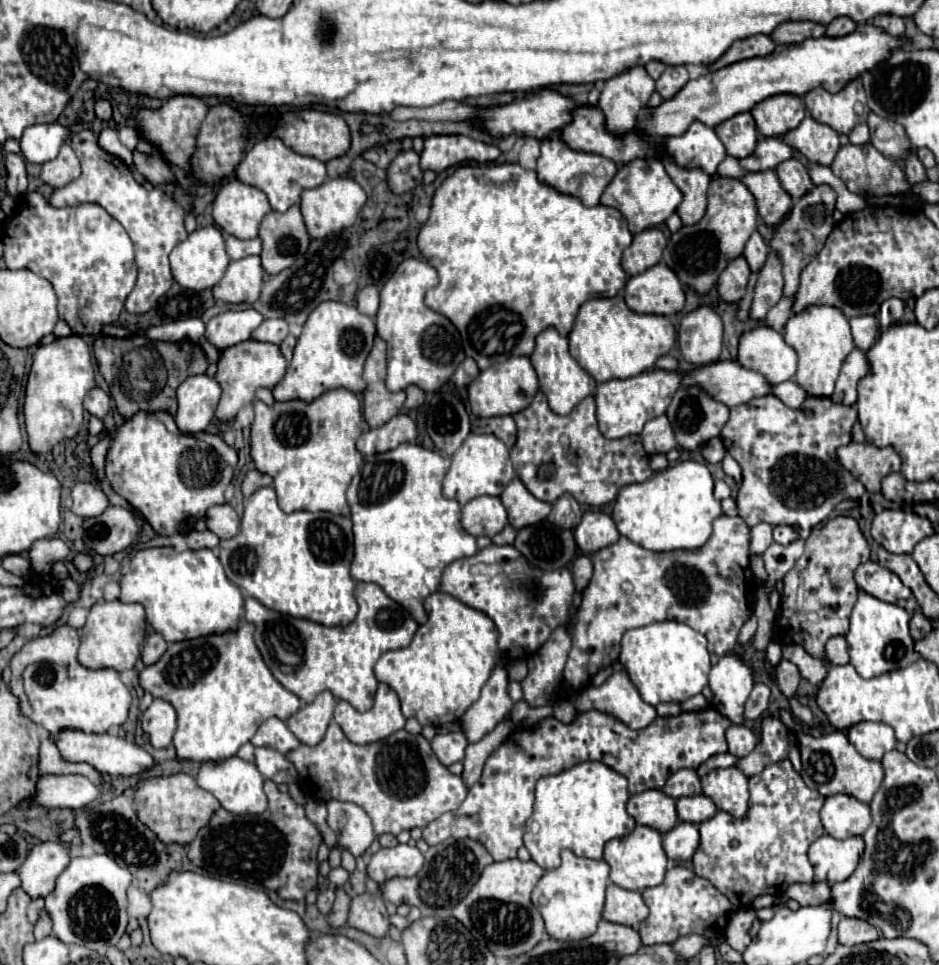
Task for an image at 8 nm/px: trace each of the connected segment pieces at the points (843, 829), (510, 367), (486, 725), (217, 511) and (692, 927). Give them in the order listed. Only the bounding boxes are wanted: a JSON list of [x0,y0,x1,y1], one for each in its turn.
[[821,794,871,836],[469,356,539,418],[459,670,511,742],[207,504,239,538],[639,866,733,946]]

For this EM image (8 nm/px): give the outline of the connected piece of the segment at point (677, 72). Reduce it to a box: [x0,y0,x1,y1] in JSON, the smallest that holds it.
[657,66,689,100]

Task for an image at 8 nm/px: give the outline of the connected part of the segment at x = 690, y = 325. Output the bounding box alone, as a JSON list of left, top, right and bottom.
[677,306,723,366]

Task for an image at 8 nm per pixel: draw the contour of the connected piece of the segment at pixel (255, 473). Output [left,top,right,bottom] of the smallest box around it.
[241,470,273,498]

